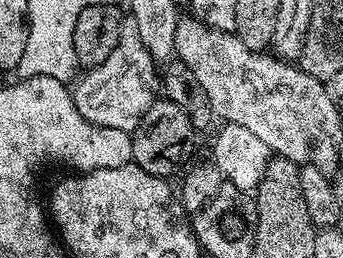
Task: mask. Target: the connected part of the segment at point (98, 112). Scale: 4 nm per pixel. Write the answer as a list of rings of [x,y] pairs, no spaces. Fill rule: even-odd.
[[[125,18],[122,22],[118,46],[110,50],[110,58],[87,69],[83,75],[75,81],[77,84],[76,88],[74,84],[72,97],[78,106],[78,114],[82,114],[86,122],[99,128],[122,130],[131,134],[138,122],[142,122],[142,114],[146,114],[146,110],[150,110],[152,103],[158,99],[157,61],[153,60],[150,50],[146,50],[130,18]]]

